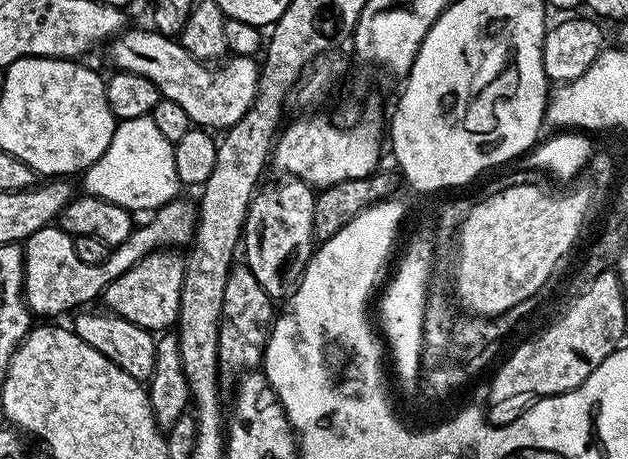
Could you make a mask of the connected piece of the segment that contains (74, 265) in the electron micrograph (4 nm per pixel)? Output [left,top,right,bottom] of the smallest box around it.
[23,198,198,317]

